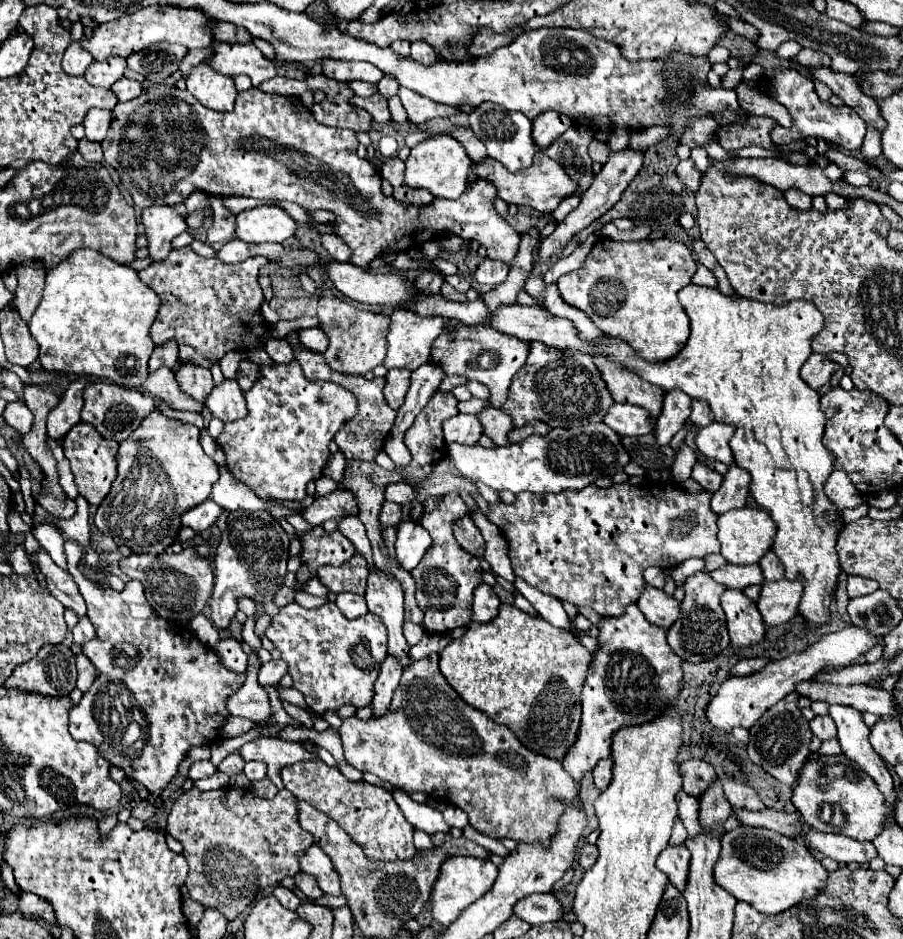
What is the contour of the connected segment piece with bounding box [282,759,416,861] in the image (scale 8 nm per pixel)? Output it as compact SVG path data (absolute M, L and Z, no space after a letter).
M320 759L282 769L282 781L296 799L314 805L318 811L334 819L350 835L350 839L364 849L370 861L400 861L414 857L414 827L406 821L394 797L382 787L374 787L370 783L352 783L336 767L328 767Z

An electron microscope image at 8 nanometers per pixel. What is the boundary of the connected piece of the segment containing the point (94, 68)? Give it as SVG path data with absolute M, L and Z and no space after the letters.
M110 57L102 63L94 61L88 69L86 69L86 81L94 87L104 87L110 89L122 75L126 69L126 61L122 57Z

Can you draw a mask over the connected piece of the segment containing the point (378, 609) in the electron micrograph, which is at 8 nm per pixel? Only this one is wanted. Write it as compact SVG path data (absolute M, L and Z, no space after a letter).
M376 569L368 577L364 597L368 601L370 613L378 615L388 629L388 655L392 655L402 665L402 669L408 669L412 665L412 659L408 655L410 645L402 635L404 591L400 583Z

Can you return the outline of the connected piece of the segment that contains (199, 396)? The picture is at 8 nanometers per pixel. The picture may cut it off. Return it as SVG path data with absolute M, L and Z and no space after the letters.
M186 363L182 365L178 371L176 371L176 381L180 385L180 389L192 397L194 401L206 401L210 389L214 387L212 383L212 375L208 369L200 369L192 363Z

